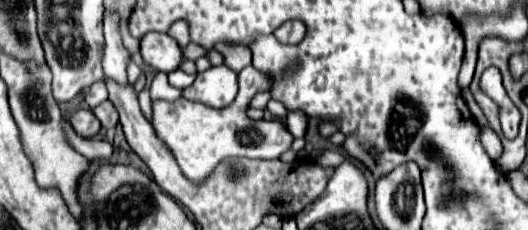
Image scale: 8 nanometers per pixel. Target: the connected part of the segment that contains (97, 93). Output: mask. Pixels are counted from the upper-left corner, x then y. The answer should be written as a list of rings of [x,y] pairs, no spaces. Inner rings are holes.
[[[100,80],[100,82],[94,82],[90,88],[88,88],[88,94],[86,94],[86,102],[90,108],[98,106],[98,102],[104,102],[108,98],[108,90],[106,90],[106,82]]]

